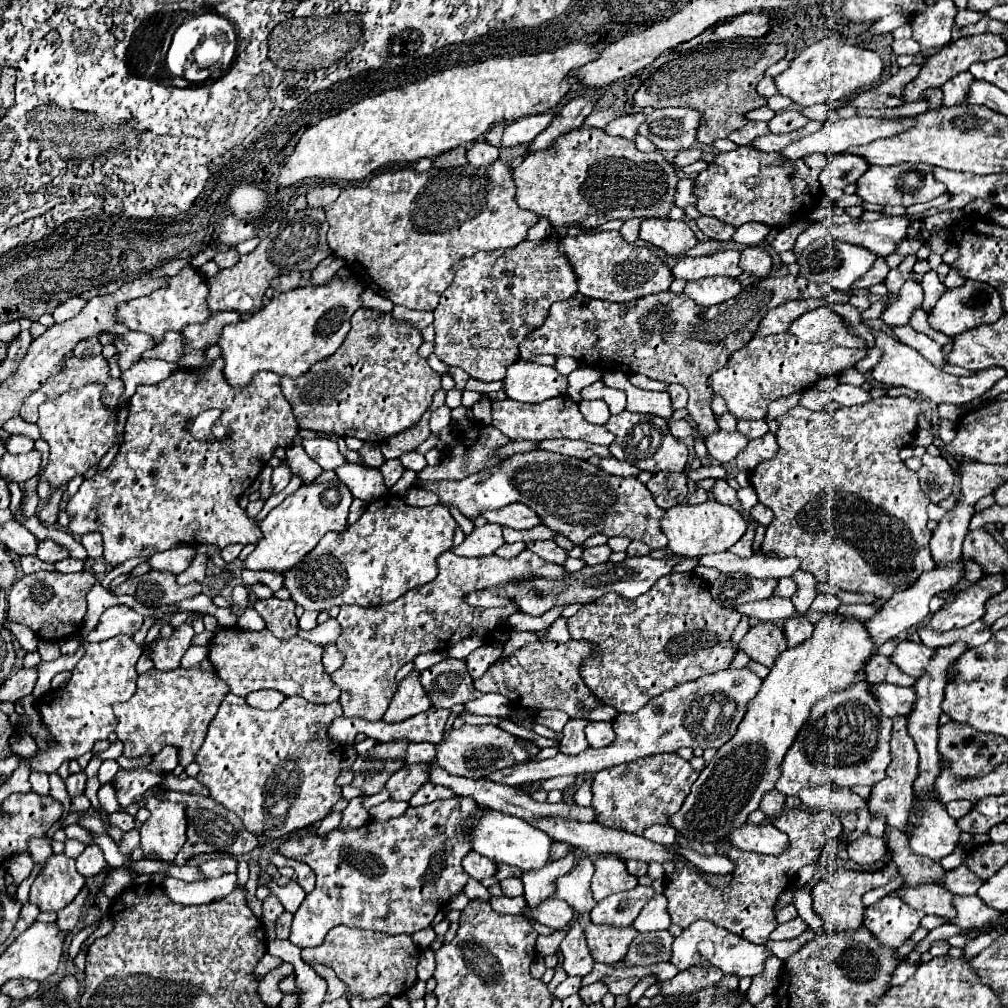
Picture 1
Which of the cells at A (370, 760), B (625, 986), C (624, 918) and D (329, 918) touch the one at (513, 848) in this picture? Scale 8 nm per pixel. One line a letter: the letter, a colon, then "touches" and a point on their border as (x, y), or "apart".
A: apart
B: apart
C: apart
D: touches (467, 829)

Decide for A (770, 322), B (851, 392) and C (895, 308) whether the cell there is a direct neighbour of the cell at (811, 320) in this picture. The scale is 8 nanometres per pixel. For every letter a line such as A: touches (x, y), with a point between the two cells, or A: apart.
A: touches (794, 319)
B: apart
C: apart

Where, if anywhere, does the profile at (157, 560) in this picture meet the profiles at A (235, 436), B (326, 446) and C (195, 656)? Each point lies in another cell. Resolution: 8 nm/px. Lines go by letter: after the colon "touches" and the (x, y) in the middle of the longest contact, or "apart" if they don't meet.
A: touches (162, 550)
B: apart
C: apart

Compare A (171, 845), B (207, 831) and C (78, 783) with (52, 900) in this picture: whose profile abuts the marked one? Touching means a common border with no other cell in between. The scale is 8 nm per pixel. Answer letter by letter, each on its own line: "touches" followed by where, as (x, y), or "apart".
A: apart
B: apart
C: apart

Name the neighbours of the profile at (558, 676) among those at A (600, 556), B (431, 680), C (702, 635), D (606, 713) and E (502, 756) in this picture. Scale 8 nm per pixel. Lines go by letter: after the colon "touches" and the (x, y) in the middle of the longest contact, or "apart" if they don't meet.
A: apart
B: touches (476, 688)
C: touches (580, 665)
D: touches (590, 710)
E: apart

